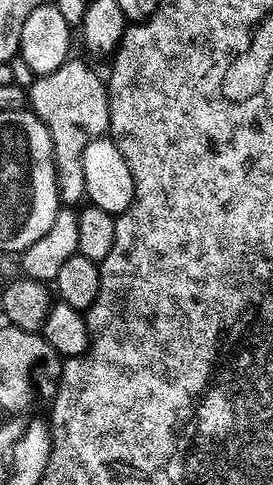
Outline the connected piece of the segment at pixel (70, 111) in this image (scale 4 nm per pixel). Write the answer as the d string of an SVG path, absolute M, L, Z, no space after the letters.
M76 57L68 58L66 63L62 63L53 73L48 75L40 75L34 80L35 84L32 87L29 87L29 107L30 110L35 112L35 115L39 120L47 126L47 132L51 138L51 143L53 144L53 153L55 154L55 172L59 178L59 197L64 204L75 205L78 204L78 199L81 200L86 196L87 186L85 185L85 165L83 164L83 154L85 149L89 144L93 142L94 139L106 136L108 134L109 128L111 127L111 101L109 98L109 87L105 82L104 76L103 79L90 67L87 63L82 63L81 60L75 59Z

